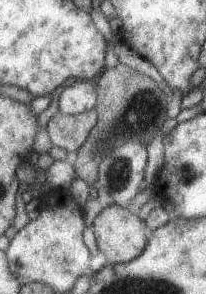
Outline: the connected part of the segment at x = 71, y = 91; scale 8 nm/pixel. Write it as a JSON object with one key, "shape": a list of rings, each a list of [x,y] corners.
{"shape":[[[77,80],[69,87],[65,87],[58,98],[59,112],[75,115],[95,108],[97,103],[97,84]]]}

